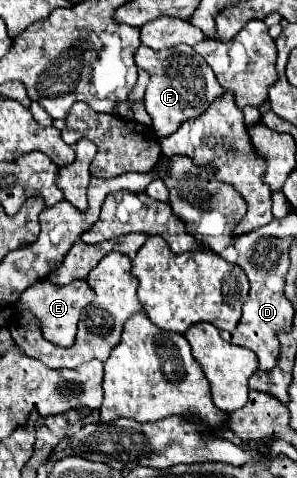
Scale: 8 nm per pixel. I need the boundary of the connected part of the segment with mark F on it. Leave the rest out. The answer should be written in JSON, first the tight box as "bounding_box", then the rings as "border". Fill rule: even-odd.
{"bounding_box":[135,45,223,139],"border":[[[141,45],[135,53],[135,63],[139,69],[151,73],[151,81],[145,91],[145,109],[153,119],[153,131],[159,139],[173,135],[181,123],[199,117],[211,105],[211,101],[223,93],[213,69],[189,45],[177,45],[163,51]]]}

